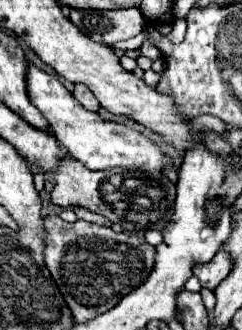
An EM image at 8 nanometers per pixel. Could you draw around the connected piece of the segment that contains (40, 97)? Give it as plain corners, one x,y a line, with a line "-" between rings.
29,65
29,97
49,121
51,133
57,137
57,141
69,151
71,157
77,157
77,161
81,161
87,169
101,171
123,167
133,171
161,173
165,167
173,165
173,159
165,155
161,147
153,143
147,135
129,125
105,121
97,111
85,109
55,75
49,75
35,65

